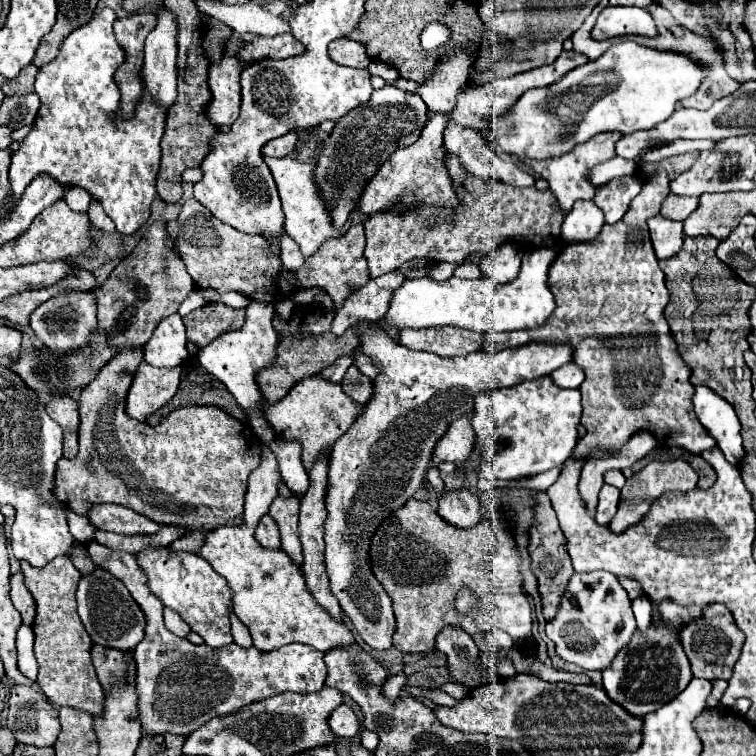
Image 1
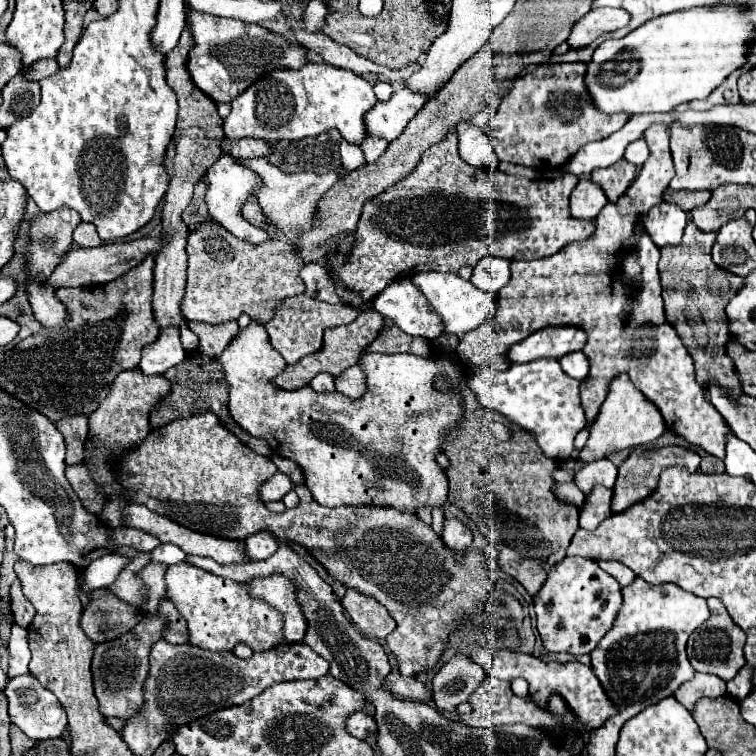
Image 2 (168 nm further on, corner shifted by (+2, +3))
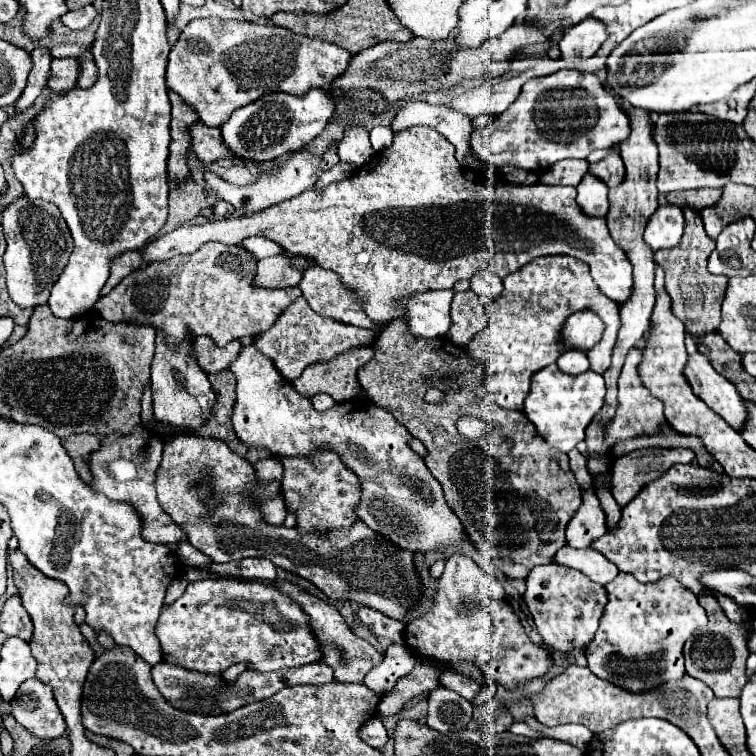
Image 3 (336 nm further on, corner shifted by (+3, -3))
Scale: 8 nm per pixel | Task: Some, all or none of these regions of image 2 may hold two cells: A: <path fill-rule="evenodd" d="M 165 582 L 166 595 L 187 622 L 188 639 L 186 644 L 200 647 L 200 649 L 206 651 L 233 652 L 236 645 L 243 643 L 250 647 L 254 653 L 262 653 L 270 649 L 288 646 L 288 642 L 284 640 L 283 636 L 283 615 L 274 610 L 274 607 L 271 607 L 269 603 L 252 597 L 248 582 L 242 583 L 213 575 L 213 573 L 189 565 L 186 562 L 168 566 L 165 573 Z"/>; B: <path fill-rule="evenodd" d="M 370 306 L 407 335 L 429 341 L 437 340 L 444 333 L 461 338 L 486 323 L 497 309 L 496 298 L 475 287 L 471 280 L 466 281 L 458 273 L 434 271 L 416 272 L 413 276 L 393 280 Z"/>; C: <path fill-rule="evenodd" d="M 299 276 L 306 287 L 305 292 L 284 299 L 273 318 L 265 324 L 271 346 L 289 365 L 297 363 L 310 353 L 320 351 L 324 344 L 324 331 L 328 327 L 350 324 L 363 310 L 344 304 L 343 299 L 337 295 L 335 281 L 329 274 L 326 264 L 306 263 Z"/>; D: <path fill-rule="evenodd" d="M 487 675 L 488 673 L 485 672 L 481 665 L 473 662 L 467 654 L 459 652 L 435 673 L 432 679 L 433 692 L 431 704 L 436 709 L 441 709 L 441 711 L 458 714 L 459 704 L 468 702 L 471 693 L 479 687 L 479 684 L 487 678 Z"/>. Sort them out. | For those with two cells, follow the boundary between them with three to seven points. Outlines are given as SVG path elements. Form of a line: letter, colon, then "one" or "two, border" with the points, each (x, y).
A: one
B: two, border (409, 277), (423, 294), (427, 304), (442, 320), (445, 332)
C: two, border (303, 292), (313, 298), (331, 304), (343, 304)
D: one

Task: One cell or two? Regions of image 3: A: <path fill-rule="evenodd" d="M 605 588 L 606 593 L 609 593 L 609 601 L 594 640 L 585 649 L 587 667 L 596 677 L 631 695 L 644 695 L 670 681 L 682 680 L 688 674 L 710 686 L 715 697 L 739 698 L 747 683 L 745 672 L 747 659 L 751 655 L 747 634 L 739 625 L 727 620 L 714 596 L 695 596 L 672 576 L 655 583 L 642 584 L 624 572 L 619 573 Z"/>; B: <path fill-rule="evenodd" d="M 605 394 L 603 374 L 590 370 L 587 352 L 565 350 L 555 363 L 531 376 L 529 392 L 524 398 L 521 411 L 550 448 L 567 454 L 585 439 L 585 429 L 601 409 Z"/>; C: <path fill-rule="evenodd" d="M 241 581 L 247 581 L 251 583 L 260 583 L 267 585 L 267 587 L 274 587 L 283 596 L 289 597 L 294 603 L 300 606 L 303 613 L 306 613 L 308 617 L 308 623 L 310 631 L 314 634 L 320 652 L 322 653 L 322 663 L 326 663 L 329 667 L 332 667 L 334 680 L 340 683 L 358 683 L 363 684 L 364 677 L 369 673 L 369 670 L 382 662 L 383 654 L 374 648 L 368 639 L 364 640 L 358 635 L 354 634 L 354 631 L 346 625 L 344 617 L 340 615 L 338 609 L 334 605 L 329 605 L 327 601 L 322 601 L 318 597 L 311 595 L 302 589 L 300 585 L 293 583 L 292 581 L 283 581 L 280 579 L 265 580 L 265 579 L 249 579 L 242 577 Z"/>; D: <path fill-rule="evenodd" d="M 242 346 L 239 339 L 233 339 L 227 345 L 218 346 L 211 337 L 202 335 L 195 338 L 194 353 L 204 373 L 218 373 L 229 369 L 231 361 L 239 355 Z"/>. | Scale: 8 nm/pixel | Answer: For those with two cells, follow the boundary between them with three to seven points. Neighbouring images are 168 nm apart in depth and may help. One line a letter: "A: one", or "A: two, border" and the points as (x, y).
A: two, border (698, 596), (698, 603), (705, 611), (707, 620), (705, 625), (683, 644), (686, 673)
B: two, border (556, 362), (555, 364), (567, 374), (579, 374), (589, 370)
C: one
D: one

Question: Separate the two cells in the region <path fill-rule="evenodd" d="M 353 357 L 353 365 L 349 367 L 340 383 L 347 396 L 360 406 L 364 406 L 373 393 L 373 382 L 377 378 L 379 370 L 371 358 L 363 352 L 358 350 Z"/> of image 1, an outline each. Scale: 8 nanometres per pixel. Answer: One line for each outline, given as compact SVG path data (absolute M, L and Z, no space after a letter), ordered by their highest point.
M359 350L353 354L353 357L353 365L357 366L357 368L361 370L362 374L369 376L371 381L374 382L375 378L377 378L377 374L379 374L379 370L377 370L377 367L373 364L371 358Z
M351 365L341 380L343 392L351 397L355 403L364 406L373 393L373 382L369 376L362 374L355 365Z

